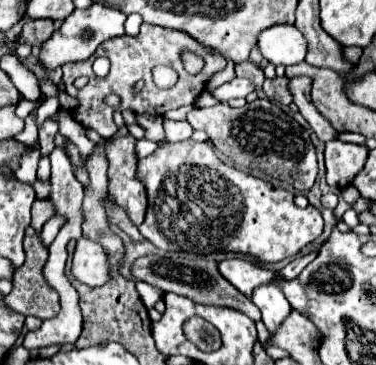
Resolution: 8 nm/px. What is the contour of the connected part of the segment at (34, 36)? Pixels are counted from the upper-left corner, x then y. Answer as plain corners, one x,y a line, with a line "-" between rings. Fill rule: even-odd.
27,20
17,44
27,42
31,46
41,46
41,42
51,38
53,32
55,32
53,20

